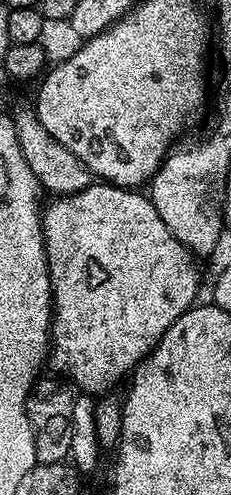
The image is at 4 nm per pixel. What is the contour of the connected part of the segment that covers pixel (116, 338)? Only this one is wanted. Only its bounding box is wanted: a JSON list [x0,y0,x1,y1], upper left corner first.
[43,181,200,397]

